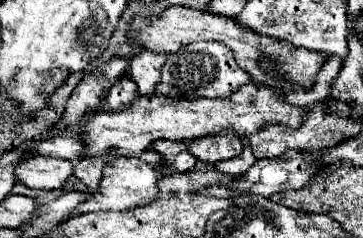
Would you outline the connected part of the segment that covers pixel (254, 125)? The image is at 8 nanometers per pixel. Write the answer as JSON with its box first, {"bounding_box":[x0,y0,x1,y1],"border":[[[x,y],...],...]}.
{"bounding_box":[86,81,306,155],"border":[[[252,81],[226,99],[172,101],[158,95],[140,95],[126,111],[98,111],[86,123],[86,155],[104,155],[108,147],[116,147],[120,155],[140,155],[156,139],[190,141],[204,135],[218,135],[224,131],[234,131],[236,135],[246,137],[250,133],[256,133],[262,125],[272,123],[298,127],[304,117],[302,113],[306,113],[306,109],[298,109],[286,103],[274,87],[266,87],[262,83],[258,85]]]}

